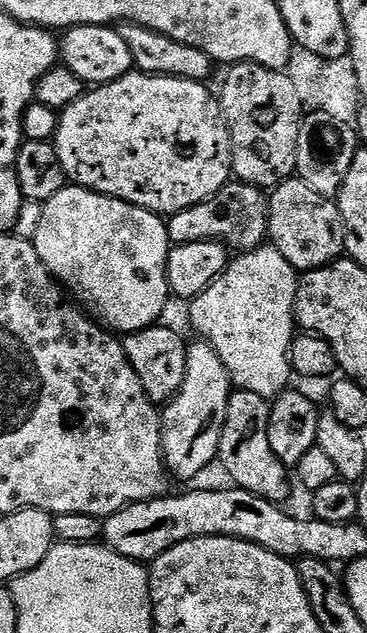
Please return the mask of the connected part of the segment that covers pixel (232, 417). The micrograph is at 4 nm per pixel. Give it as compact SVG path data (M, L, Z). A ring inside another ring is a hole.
M232 391L217 460L231 473L234 487L249 490L266 500L283 502L291 492L291 480L287 477L288 465L282 464L277 454L273 454L273 446L269 446L270 417L271 404L261 394Z

